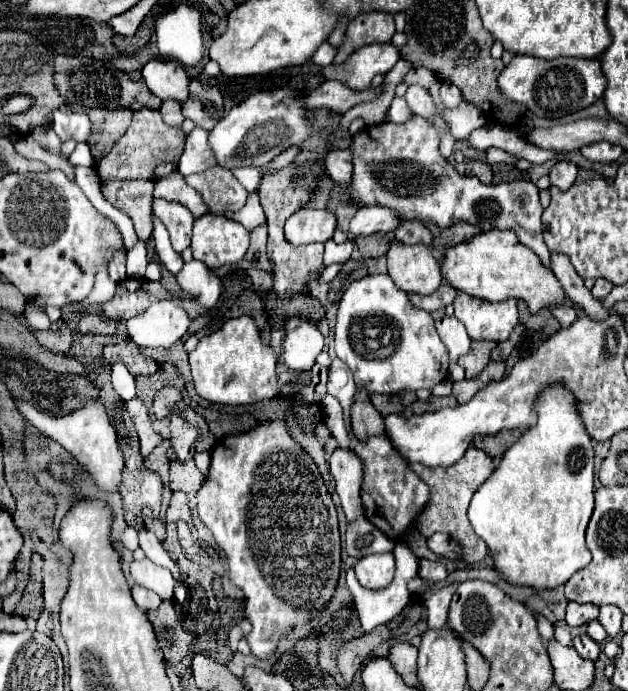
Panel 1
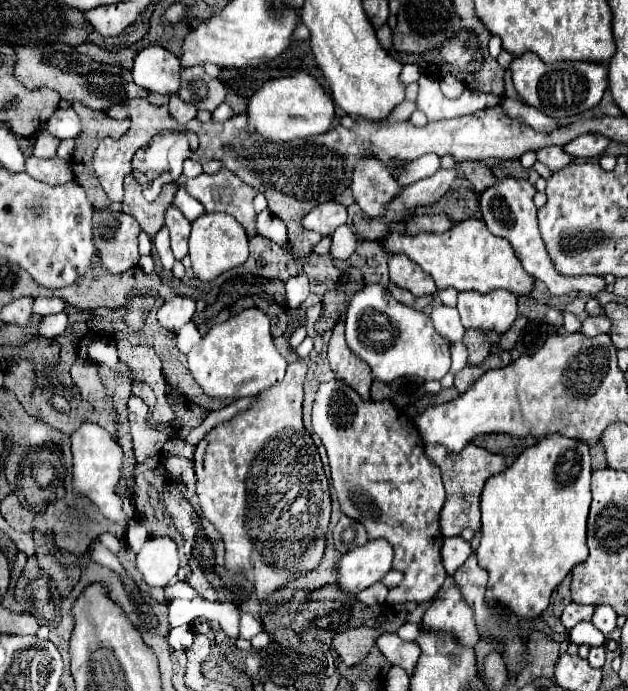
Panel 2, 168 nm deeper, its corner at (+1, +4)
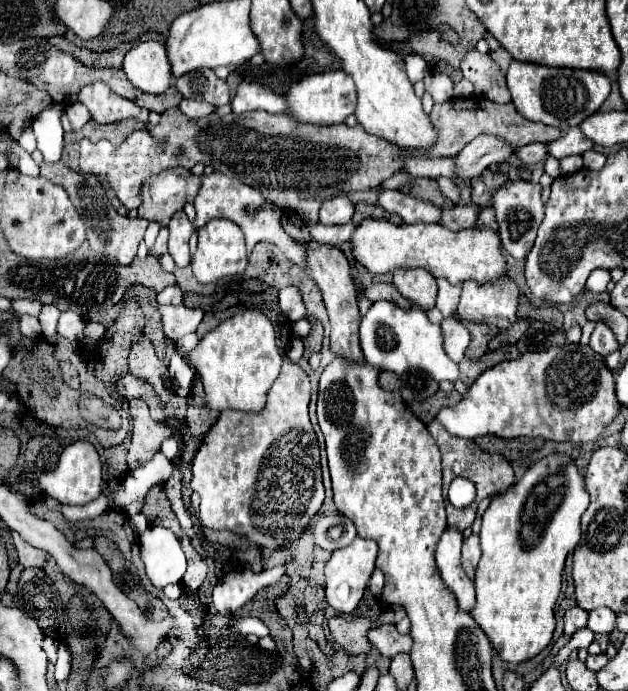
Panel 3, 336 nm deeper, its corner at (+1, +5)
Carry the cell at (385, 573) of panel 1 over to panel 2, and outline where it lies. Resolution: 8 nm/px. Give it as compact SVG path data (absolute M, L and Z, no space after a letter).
M369 540L365 546L345 552L337 562L337 588L343 594L357 594L375 582L379 582L385 572L391 570L393 548L387 540Z

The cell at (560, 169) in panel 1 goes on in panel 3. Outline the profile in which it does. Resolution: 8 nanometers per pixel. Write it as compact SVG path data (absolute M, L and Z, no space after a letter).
M529 143L525 147L521 147L521 151L517 151L519 159L527 165L533 165L533 163L541 163L547 159L547 145L545 143Z

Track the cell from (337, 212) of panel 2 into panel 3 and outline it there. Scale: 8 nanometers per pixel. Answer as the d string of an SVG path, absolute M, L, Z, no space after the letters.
M339 195L321 205L319 223L341 225L341 223L349 223L351 215L353 215L353 203L347 199L347 195Z

